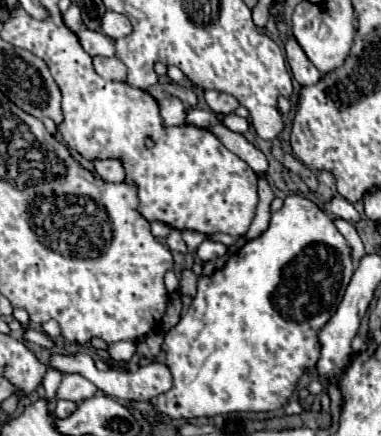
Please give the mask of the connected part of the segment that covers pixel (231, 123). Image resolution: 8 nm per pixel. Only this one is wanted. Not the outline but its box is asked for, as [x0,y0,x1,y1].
[221,114,249,134]

